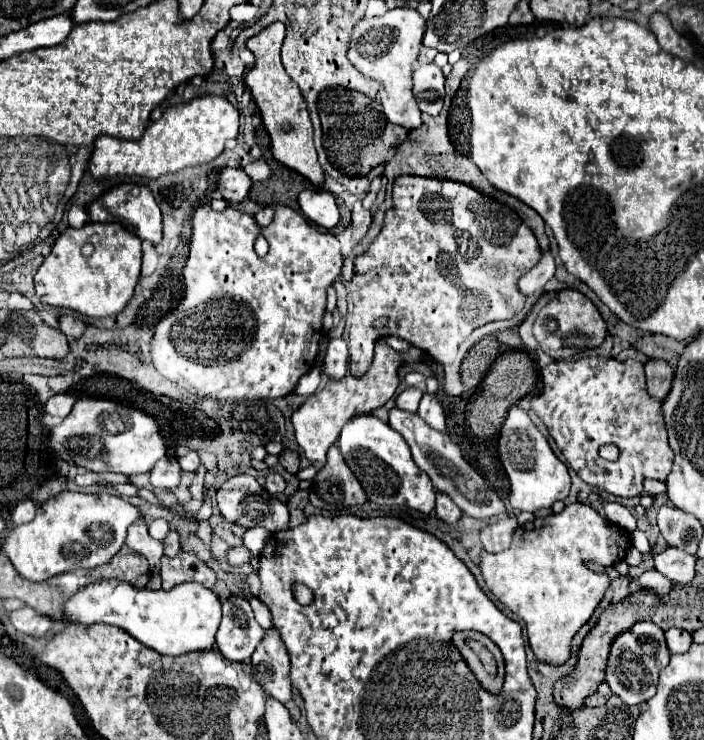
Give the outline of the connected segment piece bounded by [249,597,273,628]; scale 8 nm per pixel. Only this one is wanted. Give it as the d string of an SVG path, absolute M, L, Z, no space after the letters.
M257 597L250 598L249 603L253 612L255 612L255 620L261 624L261 628L271 628L273 622L271 622L271 614L269 614L267 606Z

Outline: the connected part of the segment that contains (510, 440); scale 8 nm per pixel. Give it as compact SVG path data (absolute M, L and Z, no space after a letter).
M513 406L499 436L499 456L507 478L511 482L509 502L515 512L535 512L539 508L551 508L553 502L565 500L571 490L571 476L567 466L553 454L547 438L531 422L529 414L519 406Z

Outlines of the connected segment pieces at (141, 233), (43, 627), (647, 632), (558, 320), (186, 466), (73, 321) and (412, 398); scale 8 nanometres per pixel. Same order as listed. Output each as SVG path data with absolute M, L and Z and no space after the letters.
M121 184L107 190L87 206L91 222L119 220L129 226L141 240L157 244L161 240L161 210L147 186L141 186L137 198L129 194L131 186Z
M25 606L25 608L19 608L19 610L13 610L9 612L9 620L11 624L23 632L23 634L29 634L29 636L43 636L45 632L49 632L53 628L53 620L49 620L47 616L41 616L37 614L33 608Z
M637 622L633 628L617 634L609 650L607 662L607 684L611 686L613 694L623 698L627 704L641 704L647 702L657 688L659 672L669 664L669 650L663 638L663 630L655 624Z
M567 288L567 290L561 290L549 304L541 308L535 320L533 334L547 356L551 356L553 360L563 360L587 348L597 348L607 336L607 326L599 310L595 308L595 304L585 294L581 294L579 290Z
M189 450L187 456L179 458L179 464L181 464L183 470L197 470L197 466L199 466L199 456L197 456L197 452L195 452L195 450Z
M65 314L65 316L59 316L59 330L61 330L69 340L73 340L73 338L79 338L79 336L83 334L85 322L83 322L81 318L75 318L75 316Z
M407 388L397 396L397 408L407 410L407 412L417 412L421 396L423 396L423 392L419 388Z

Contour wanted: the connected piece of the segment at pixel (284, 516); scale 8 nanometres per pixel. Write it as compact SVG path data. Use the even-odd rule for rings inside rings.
M235 474L229 478L219 490L217 490L217 504L221 510L221 516L233 524L239 524L243 528L263 526L271 534L277 530L283 530L289 526L289 510L287 506L277 498L271 496L253 476L249 474Z

